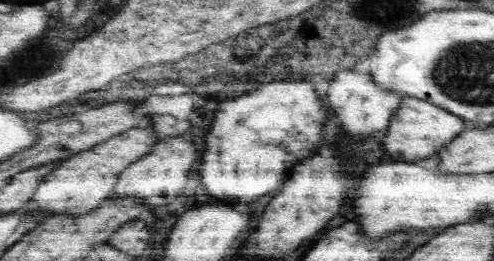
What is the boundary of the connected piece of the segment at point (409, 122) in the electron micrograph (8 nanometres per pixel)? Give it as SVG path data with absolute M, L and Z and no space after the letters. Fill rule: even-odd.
M410 96L402 97L400 107L392 118L383 147L394 161L416 163L422 159L428 159L436 155L442 147L446 147L448 141L452 141L464 131L464 121L456 117L454 113L426 100L422 101L422 99L414 99Z

